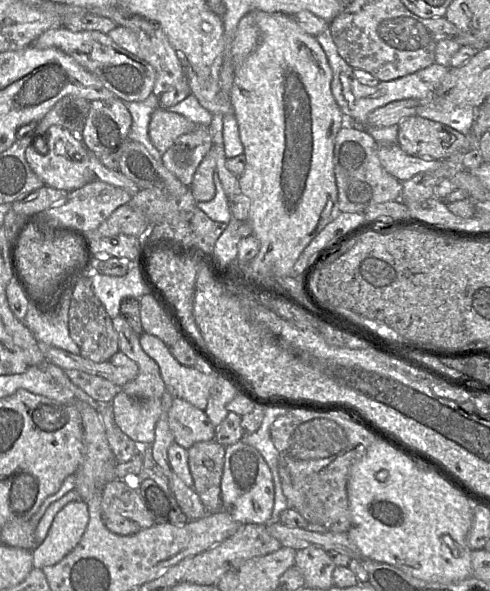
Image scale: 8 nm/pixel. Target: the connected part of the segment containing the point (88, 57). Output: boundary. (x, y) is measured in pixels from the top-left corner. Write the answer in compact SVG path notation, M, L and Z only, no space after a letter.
M65 27L49 29L32 43L37 48L56 48L73 58L82 68L93 74L117 98L126 102L144 101L154 87L156 72L144 59L116 45L106 34L98 31L72 31Z

